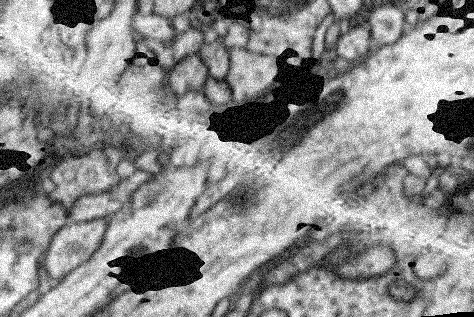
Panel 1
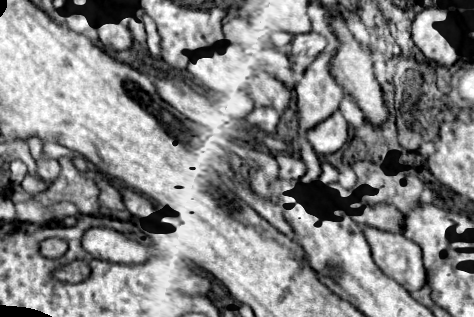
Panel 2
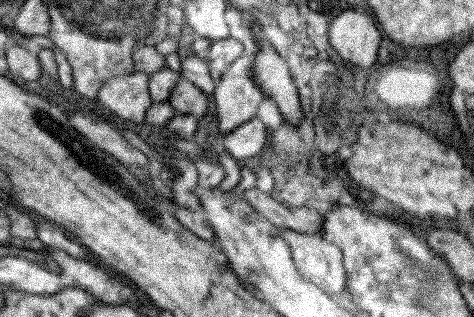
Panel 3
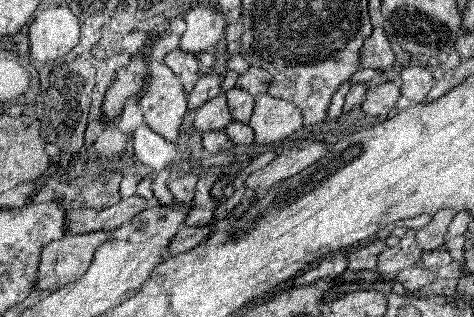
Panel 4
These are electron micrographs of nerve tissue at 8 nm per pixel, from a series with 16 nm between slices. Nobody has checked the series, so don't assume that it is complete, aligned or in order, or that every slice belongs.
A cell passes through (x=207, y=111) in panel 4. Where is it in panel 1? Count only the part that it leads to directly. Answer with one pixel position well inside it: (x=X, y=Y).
(x=189, y=74)

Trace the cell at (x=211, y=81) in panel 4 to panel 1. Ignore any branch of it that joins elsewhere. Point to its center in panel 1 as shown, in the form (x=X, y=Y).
(x=189, y=43)

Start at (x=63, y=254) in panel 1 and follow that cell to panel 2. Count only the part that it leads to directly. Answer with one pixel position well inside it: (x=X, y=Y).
(x=399, y=259)

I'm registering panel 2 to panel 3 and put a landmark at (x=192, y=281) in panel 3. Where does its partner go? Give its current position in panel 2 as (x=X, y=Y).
(x=271, y=275)

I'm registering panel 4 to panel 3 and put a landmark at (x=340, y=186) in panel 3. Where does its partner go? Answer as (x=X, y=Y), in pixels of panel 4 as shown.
(x=51, y=184)

